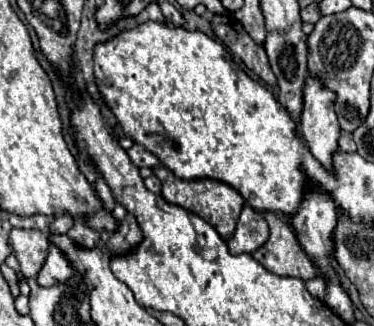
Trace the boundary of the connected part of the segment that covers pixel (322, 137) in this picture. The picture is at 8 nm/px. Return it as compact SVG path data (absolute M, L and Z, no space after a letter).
M308 77L304 87L304 109L300 117L300 133L310 153L326 169L332 169L332 153L338 151L338 119L334 113L336 95L322 87L318 79Z

